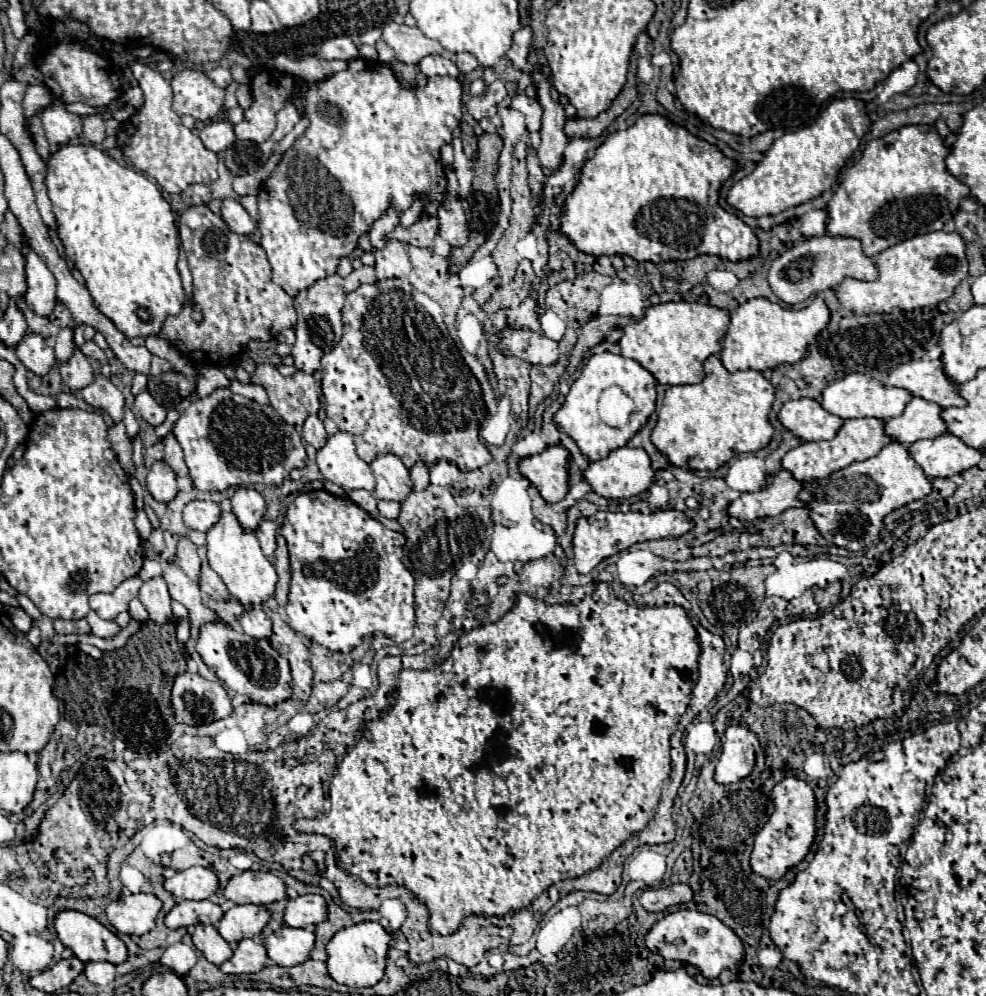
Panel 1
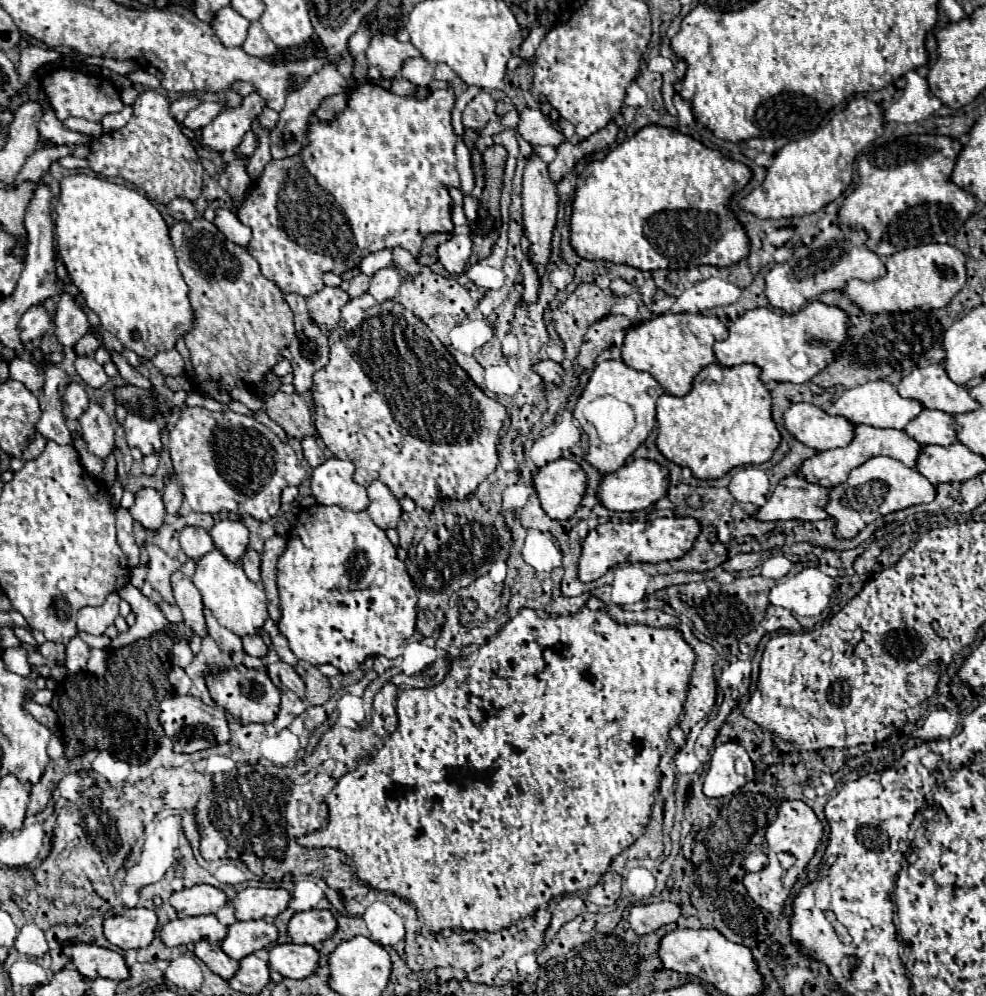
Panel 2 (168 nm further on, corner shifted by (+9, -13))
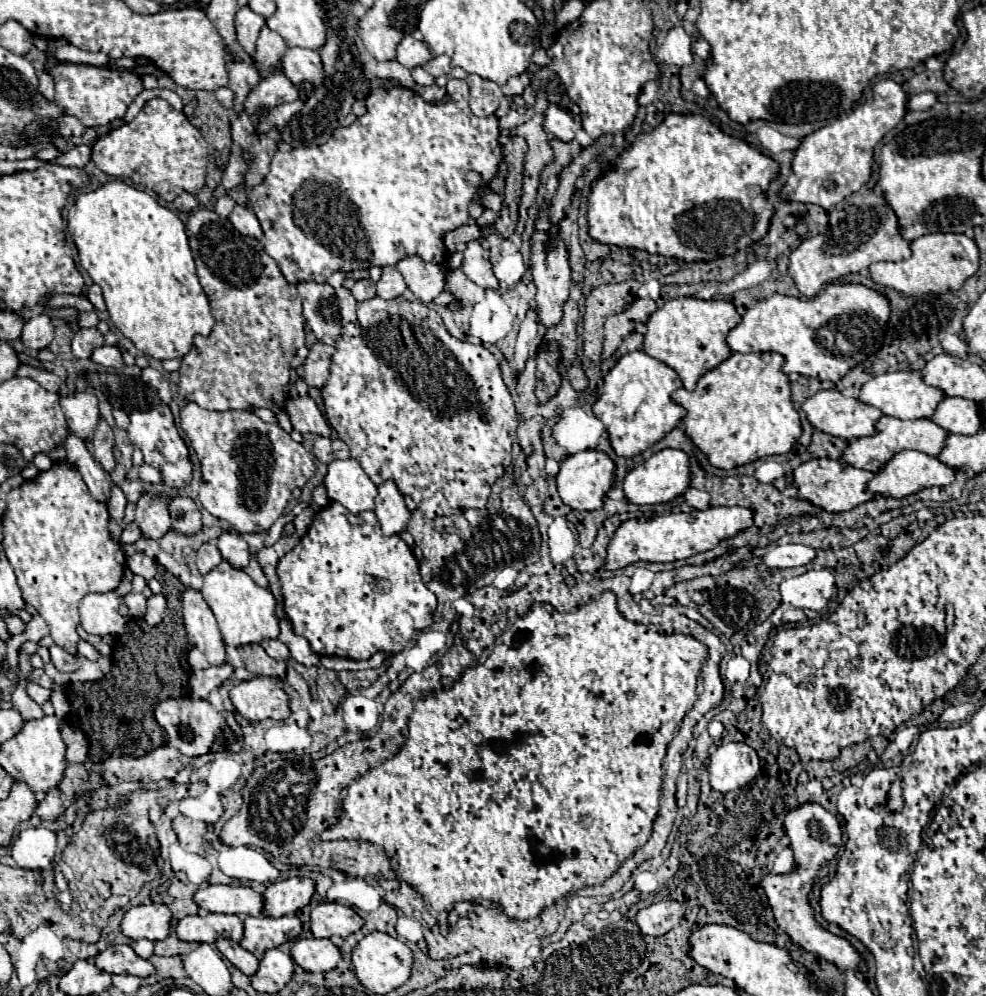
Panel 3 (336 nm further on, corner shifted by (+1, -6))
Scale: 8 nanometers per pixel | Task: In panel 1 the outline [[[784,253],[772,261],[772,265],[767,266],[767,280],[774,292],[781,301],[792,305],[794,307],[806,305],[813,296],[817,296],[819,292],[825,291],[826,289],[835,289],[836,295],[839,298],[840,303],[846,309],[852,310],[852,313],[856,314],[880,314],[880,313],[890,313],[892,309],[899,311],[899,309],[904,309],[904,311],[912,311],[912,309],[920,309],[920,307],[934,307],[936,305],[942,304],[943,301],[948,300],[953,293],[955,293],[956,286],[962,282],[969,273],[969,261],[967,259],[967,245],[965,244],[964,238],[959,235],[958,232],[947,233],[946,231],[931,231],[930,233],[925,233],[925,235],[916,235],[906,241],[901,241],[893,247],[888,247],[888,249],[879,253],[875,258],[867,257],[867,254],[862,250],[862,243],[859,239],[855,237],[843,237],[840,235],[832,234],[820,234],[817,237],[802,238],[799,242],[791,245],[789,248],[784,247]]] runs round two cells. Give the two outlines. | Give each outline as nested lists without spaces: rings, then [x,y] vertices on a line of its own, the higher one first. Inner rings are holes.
[[[931,231],[901,241],[874,258],[879,277],[874,281],[861,281],[845,277],[835,288],[840,303],[856,314],[890,313],[892,309],[912,311],[920,307],[934,307],[948,300],[956,286],[969,273],[967,245],[958,232]]]
[[[825,233],[817,237],[802,238],[789,248],[784,247],[783,250],[784,253],[778,259],[774,259],[770,267],[767,266],[767,280],[774,294],[784,303],[794,307],[806,305],[819,292],[838,288],[838,285],[845,277],[853,277],[853,279],[861,279],[861,281],[874,281],[879,277],[879,270],[875,265],[875,260],[867,257],[867,254],[862,250],[861,241],[855,237],[843,237]]]

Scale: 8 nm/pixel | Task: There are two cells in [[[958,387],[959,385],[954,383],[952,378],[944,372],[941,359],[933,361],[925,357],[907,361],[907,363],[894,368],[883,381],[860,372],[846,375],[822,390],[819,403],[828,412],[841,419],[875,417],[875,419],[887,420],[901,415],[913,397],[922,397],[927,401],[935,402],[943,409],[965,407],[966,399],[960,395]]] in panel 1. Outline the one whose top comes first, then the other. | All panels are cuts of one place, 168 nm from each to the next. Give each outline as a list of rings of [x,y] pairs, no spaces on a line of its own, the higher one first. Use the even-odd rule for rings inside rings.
[[[925,357],[907,361],[885,376],[883,385],[908,389],[913,397],[935,402],[943,409],[967,405],[960,395],[959,385],[944,372],[941,359],[933,361]]]
[[[858,372],[846,375],[828,385],[822,390],[819,403],[828,412],[841,419],[875,417],[875,419],[887,420],[901,415],[912,399],[913,395],[908,389],[883,385],[882,379]]]

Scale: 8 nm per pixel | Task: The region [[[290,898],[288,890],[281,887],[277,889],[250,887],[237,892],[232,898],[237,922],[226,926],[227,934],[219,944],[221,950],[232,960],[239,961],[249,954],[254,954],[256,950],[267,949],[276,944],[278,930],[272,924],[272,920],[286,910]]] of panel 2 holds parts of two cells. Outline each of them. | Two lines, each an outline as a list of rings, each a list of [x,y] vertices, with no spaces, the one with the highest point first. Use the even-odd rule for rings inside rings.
[[[245,888],[232,898],[237,921],[266,920],[272,921],[286,910],[291,898],[284,888]]]
[[[237,921],[227,927],[227,934],[221,940],[221,950],[232,960],[242,960],[256,950],[270,948],[276,944],[278,930],[272,921]]]

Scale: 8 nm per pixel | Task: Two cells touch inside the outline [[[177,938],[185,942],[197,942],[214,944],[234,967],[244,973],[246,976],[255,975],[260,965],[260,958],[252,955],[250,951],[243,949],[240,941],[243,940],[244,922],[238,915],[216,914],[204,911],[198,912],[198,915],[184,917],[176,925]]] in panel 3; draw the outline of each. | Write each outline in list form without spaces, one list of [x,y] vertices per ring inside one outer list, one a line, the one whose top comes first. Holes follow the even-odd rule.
[[[204,911],[184,917],[176,925],[177,938],[185,942],[215,944],[217,939],[243,940],[244,922],[238,915],[216,914]]]
[[[220,938],[215,941],[214,947],[246,976],[251,977],[255,975],[259,969],[260,958],[252,955],[250,951],[243,949],[240,943],[230,941],[230,939]]]

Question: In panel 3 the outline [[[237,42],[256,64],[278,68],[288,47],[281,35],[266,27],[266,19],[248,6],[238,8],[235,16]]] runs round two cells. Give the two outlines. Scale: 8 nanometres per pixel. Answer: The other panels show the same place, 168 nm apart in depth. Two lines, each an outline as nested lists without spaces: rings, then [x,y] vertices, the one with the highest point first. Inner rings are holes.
[[[248,6],[238,8],[235,16],[237,42],[250,56],[255,55],[256,42],[261,29],[266,26],[266,19]]]
[[[263,26],[252,59],[256,64],[262,64],[263,67],[278,68],[287,50],[288,47],[283,37],[276,31],[271,31],[269,27]]]

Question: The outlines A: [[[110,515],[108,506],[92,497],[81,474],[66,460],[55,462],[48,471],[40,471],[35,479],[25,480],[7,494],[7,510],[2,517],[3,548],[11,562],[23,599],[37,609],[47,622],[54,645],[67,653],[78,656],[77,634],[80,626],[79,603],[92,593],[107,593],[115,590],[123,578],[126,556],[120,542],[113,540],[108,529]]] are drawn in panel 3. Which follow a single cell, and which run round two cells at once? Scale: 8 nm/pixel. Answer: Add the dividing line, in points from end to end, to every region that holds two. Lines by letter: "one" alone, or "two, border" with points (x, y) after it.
A: one

